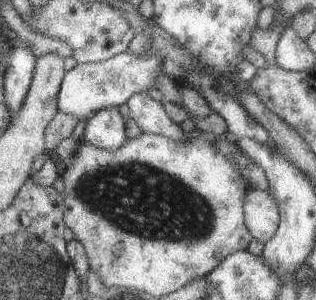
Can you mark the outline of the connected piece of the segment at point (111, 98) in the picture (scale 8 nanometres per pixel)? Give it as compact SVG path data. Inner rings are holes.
M147 47L140 56L126 50L99 63L76 63L64 73L56 96L56 108L74 117L86 118L100 108L117 107L124 104L130 95L151 89L156 84L158 74L163 74L160 64L162 58L152 54Z

